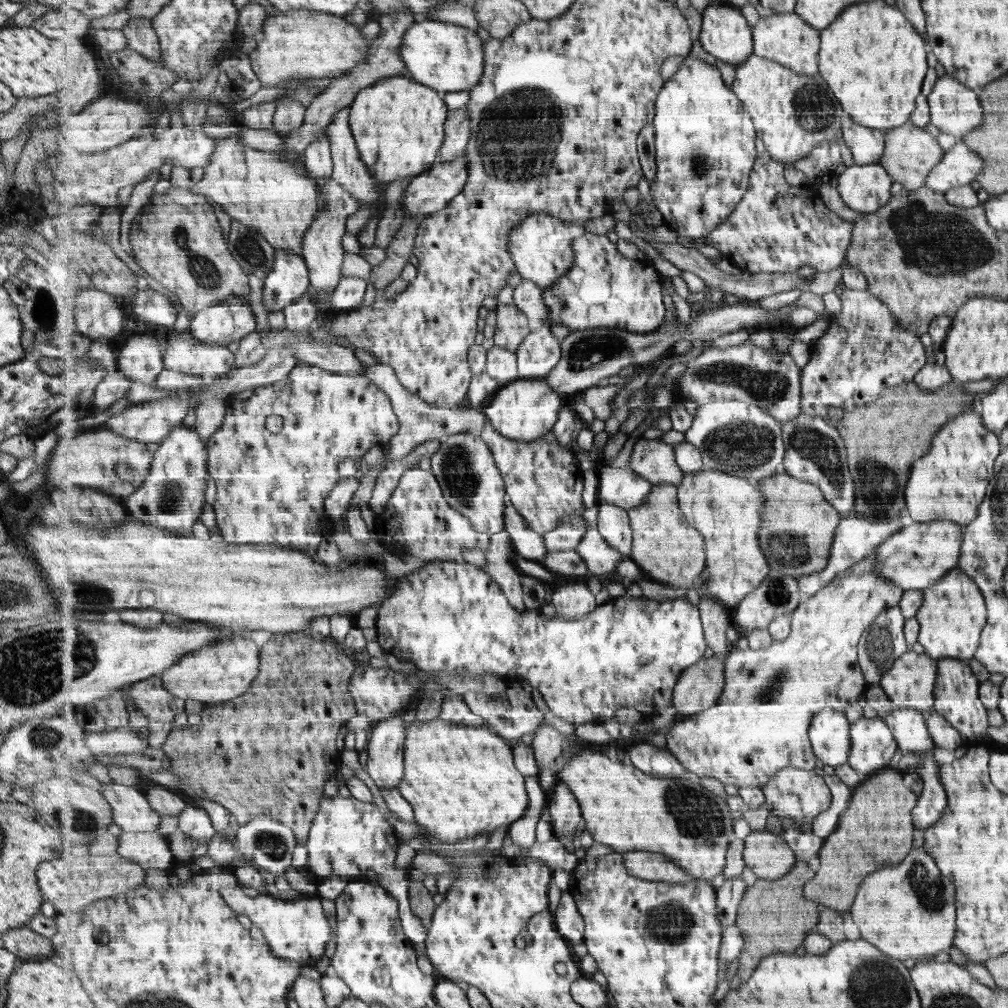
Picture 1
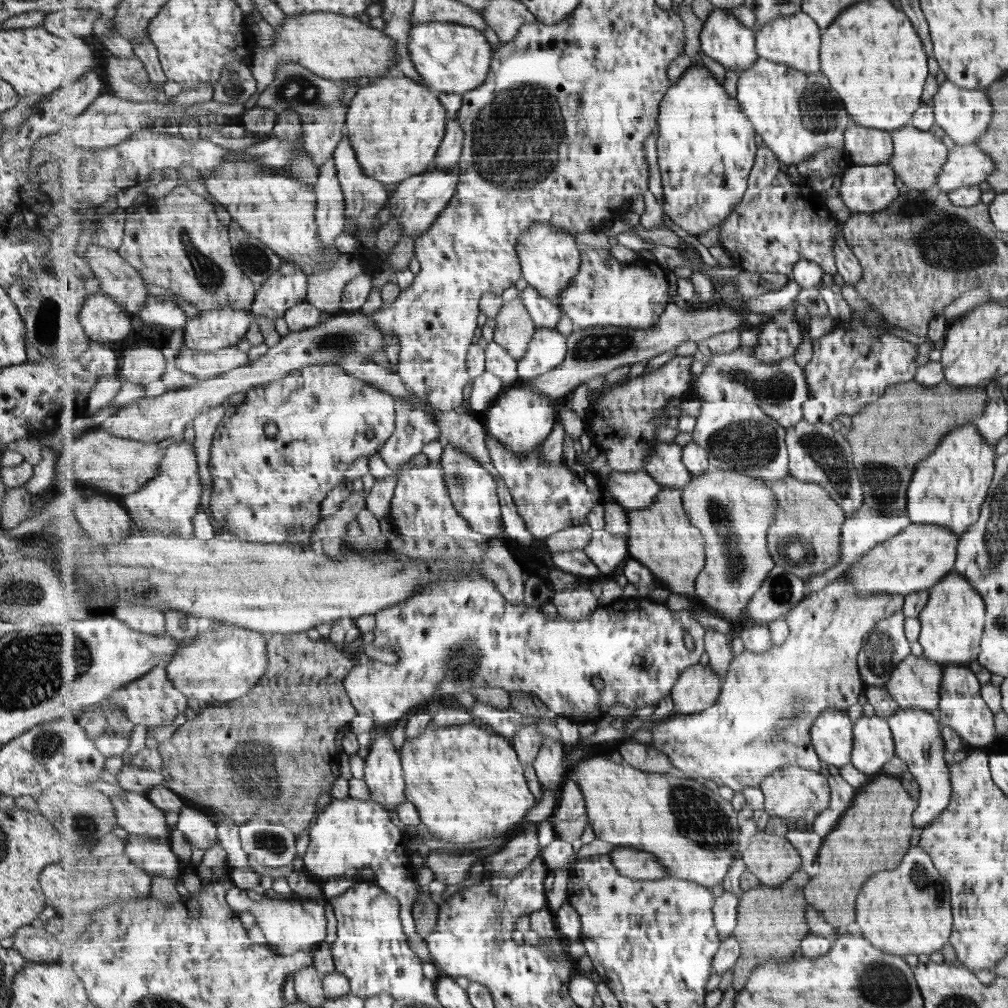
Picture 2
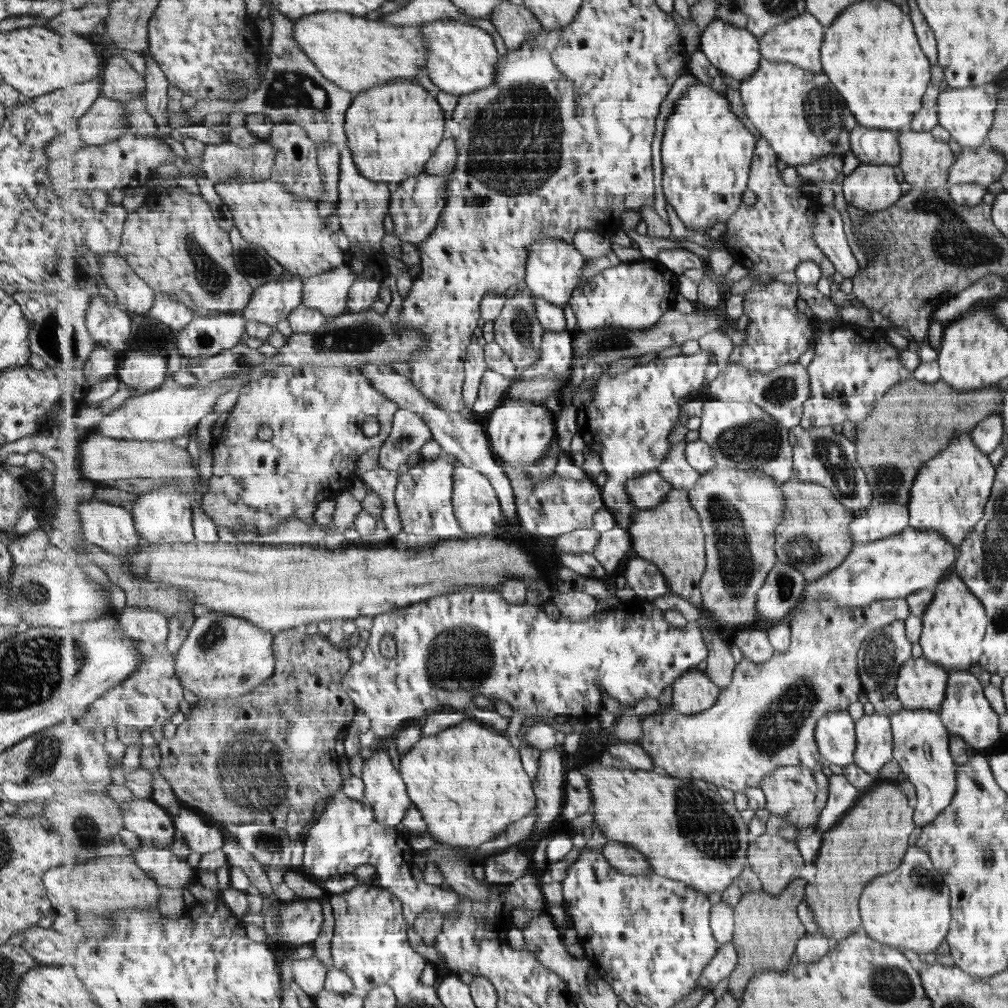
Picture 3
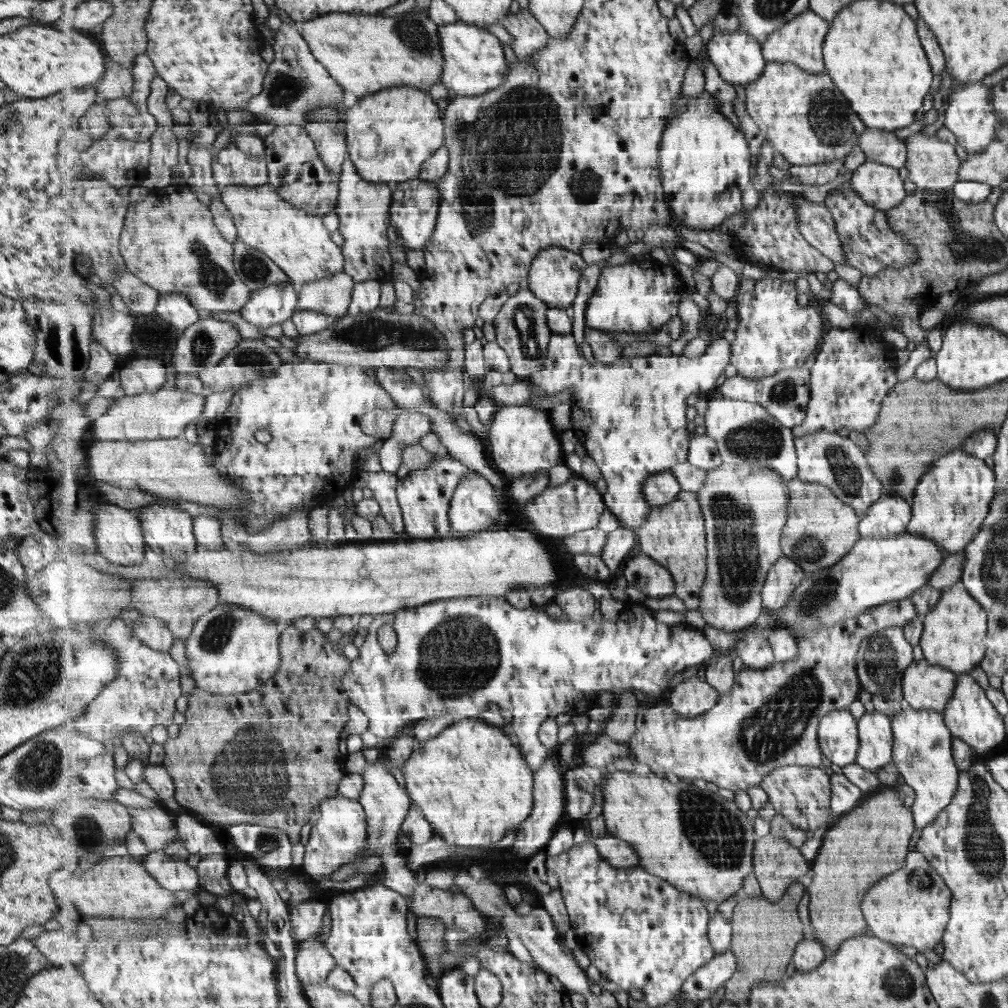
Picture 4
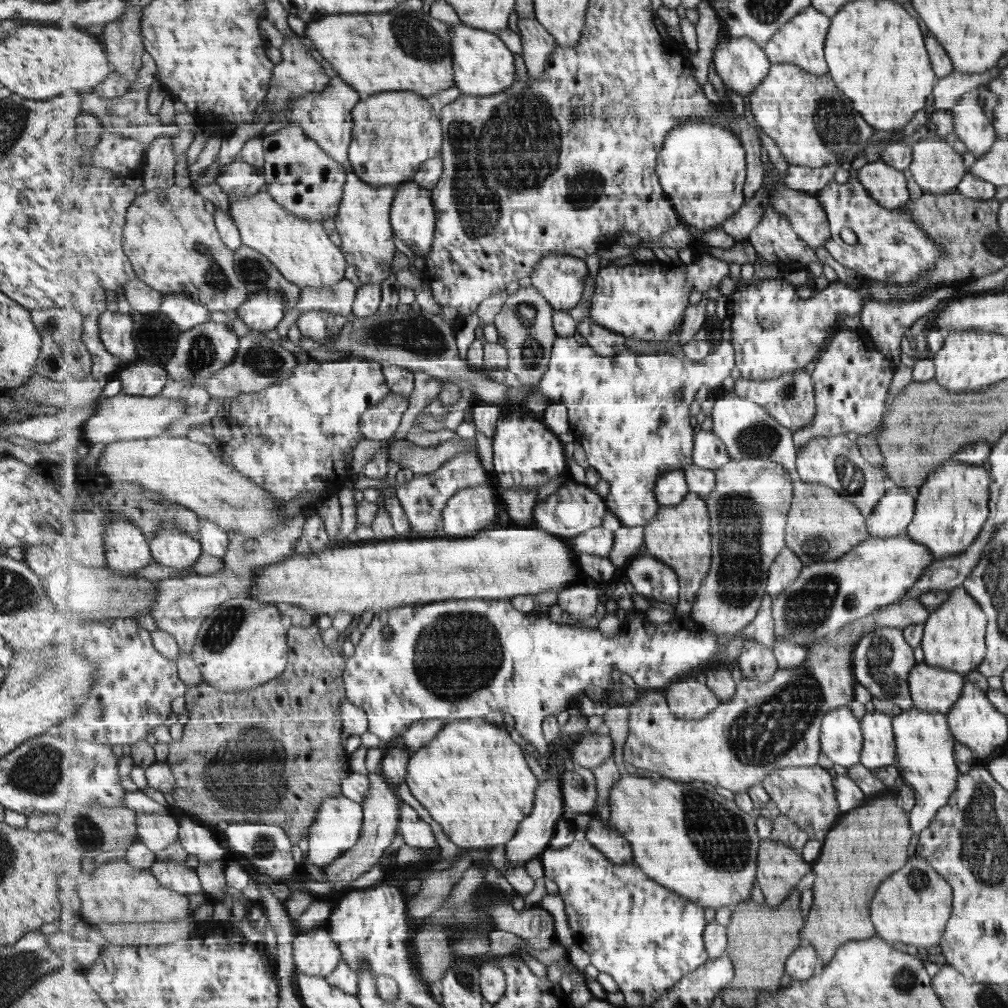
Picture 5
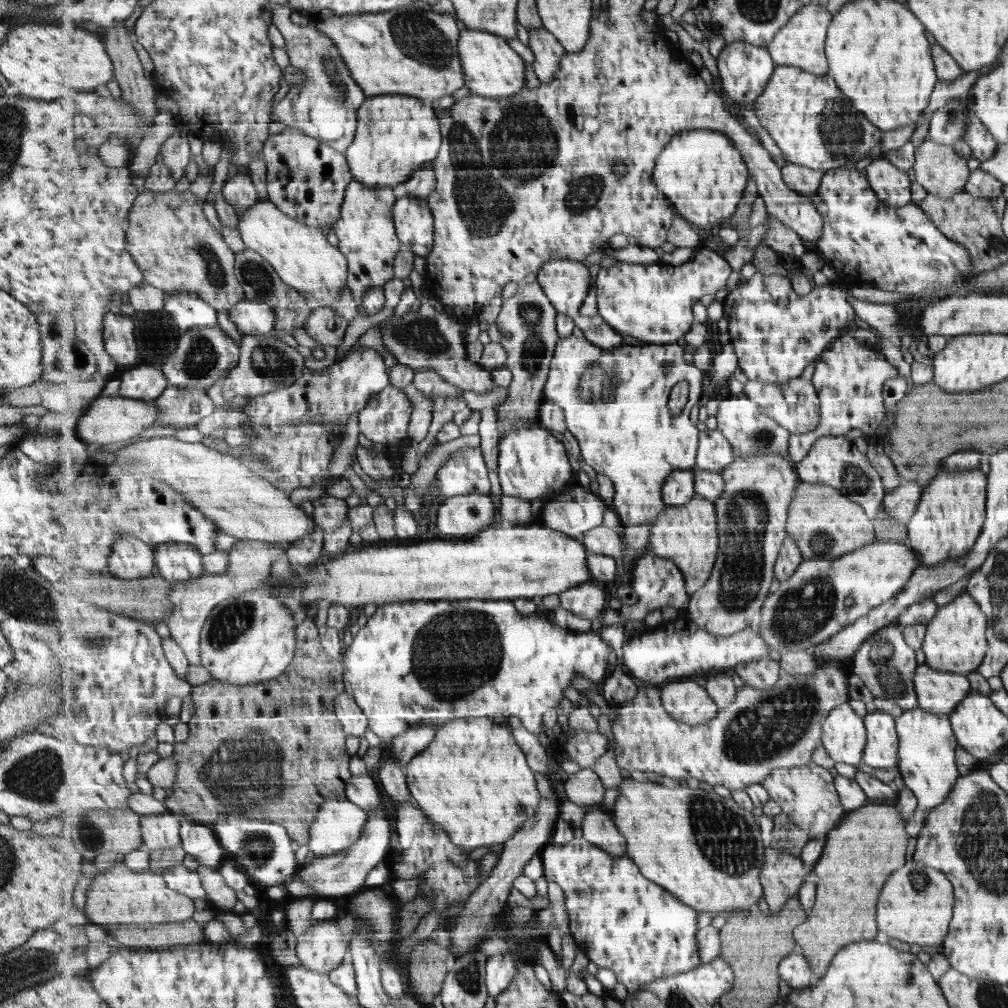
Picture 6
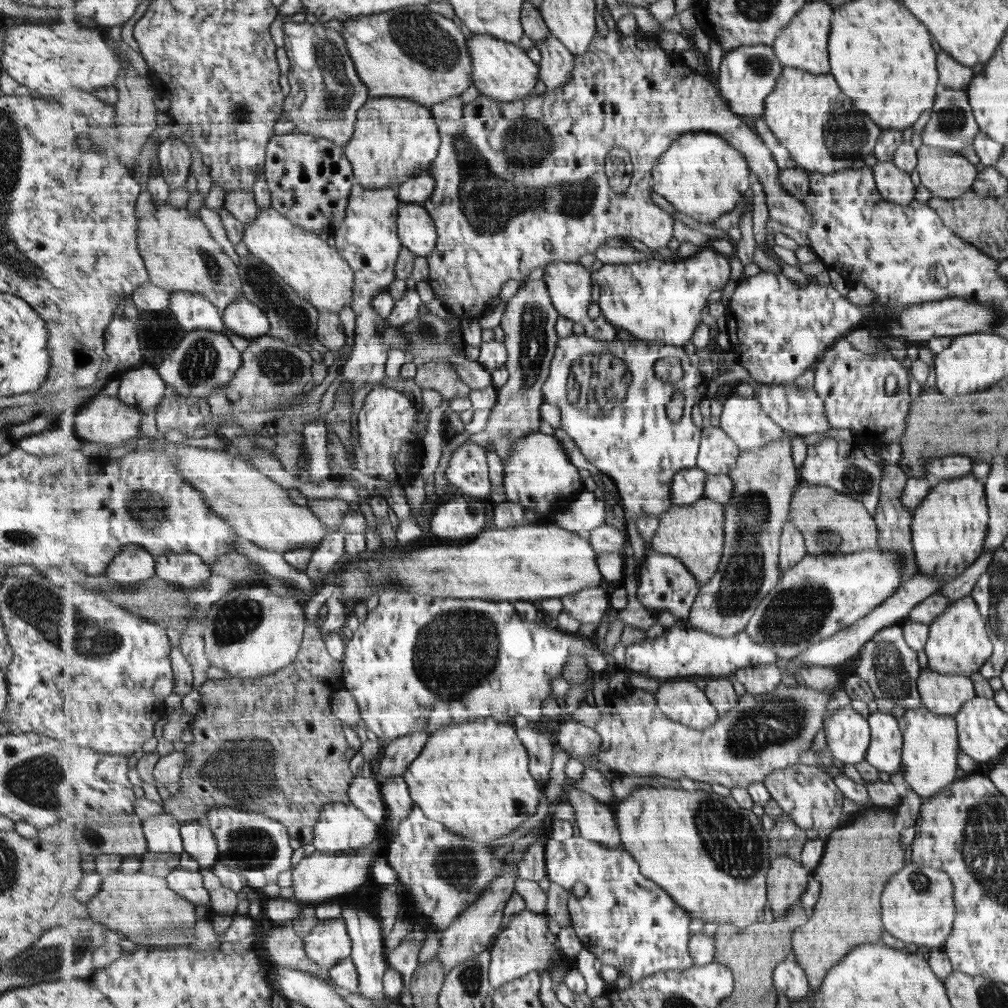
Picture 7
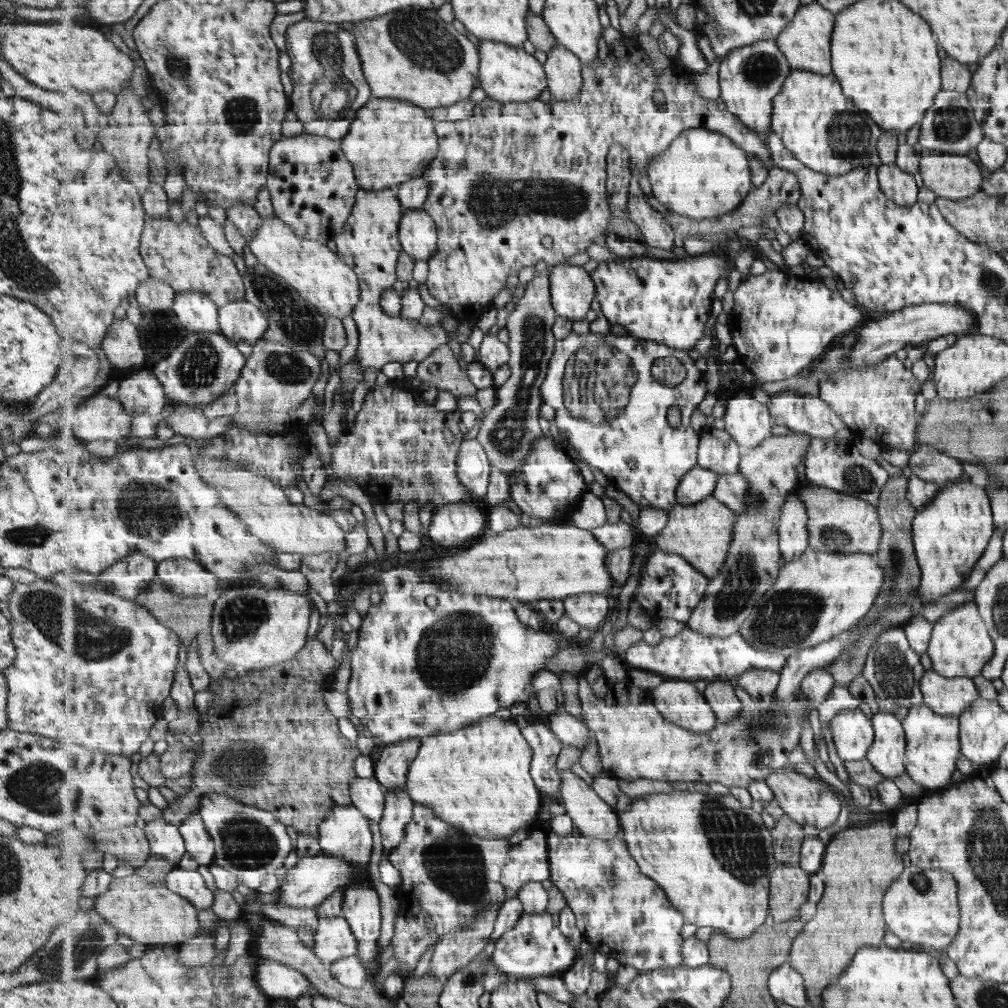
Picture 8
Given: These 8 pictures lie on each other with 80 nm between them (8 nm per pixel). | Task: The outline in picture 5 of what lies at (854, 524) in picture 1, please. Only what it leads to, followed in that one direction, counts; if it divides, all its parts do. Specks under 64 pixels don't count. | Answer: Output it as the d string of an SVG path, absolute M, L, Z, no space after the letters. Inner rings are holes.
M889 486L874 514L866 520L870 534L883 538L905 535L913 517L913 508L914 498L906 488Z

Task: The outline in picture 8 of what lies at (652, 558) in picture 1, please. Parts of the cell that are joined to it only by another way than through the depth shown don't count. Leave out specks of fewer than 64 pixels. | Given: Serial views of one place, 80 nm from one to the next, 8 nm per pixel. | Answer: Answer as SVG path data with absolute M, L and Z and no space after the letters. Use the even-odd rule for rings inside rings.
M713 495L695 504L677 504L670 512L667 526L656 536L658 550L683 556L697 570L714 579L726 564L739 515Z

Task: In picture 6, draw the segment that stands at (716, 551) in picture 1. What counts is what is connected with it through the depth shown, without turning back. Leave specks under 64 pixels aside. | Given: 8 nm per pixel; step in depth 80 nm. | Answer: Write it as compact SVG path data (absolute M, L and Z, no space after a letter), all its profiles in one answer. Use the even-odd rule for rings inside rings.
M755 453L738 457L720 473L726 479L726 489L714 502L720 536L718 560L706 585L691 596L686 616L711 634L730 637L754 626L762 606L776 585L775 565L788 536L786 526L791 503L801 480L791 459L780 454Z

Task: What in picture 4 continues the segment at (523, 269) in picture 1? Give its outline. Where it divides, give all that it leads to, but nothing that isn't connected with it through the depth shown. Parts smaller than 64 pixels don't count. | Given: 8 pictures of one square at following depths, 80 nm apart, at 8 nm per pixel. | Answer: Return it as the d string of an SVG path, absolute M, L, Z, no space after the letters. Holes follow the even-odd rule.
M559 246L553 248L543 249L541 254L535 258L534 264L528 276L528 286L535 297L545 301L547 305L566 309L571 307L577 292L579 292L579 280L581 280L581 272L587 268L585 260L581 258L581 254L577 254L572 250L567 250Z

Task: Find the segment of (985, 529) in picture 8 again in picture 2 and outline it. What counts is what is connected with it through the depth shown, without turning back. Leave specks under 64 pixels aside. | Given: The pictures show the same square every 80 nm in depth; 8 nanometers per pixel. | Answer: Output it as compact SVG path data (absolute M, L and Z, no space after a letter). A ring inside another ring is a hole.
M974 422L955 427L939 441L938 448L929 458L923 458L912 477L907 489L907 517L911 524L939 525L960 536L978 520L988 497L990 482L994 476L994 446L988 445L979 434Z

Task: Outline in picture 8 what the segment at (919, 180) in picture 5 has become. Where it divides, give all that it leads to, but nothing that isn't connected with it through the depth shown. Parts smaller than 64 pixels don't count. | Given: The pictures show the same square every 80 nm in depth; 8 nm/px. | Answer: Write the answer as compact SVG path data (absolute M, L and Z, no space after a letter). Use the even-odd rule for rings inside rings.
M923 152L918 160L918 173L922 184L936 197L956 201L981 190L981 172L967 155L941 153L941 156L927 156Z

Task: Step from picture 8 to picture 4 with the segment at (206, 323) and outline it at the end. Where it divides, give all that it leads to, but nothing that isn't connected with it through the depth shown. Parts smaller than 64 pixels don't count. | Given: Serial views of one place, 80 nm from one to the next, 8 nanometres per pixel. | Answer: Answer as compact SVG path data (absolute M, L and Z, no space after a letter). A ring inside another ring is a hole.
M161 293L156 313L182 331L199 322L199 312L182 293Z

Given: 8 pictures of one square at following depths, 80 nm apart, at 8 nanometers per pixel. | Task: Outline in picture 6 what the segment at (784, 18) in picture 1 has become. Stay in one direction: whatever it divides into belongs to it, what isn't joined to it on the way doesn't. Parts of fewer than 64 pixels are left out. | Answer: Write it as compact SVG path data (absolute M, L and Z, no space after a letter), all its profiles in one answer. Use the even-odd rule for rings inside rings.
M818 2L804 6L767 46L777 66L796 66L816 75L827 75L830 63L826 55L826 41L832 20L830 11Z

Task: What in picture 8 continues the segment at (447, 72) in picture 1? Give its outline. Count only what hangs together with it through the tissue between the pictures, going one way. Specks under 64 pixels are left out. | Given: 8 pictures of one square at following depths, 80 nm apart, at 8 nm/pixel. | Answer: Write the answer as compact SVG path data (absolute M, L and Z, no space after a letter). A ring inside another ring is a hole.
M479 41L480 86L491 99L502 103L522 103L539 99L549 86L544 63L534 54L528 54L523 47L511 46L497 41Z

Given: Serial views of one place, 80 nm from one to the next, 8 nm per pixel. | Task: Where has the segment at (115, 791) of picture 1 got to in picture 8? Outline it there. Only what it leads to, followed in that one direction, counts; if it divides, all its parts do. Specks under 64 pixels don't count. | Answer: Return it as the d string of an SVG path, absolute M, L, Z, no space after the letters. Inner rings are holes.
M159 817L145 822L143 829L150 840L152 853L160 855L167 862L177 865L187 852L180 826L169 824L165 818Z

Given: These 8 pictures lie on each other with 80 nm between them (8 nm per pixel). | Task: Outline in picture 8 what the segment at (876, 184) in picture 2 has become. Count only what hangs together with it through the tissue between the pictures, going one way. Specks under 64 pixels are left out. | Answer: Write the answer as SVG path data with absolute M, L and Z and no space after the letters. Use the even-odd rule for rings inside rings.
M896 163L878 165L878 179L882 191L893 202L899 205L913 205L917 198L917 184L913 182L911 174L904 171Z

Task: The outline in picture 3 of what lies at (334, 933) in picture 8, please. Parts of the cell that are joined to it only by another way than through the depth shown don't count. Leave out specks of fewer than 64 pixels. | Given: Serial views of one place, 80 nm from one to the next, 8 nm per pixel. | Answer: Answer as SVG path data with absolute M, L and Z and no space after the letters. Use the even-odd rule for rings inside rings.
M312 956L305 960L293 961L292 972L296 983L314 999L324 990L329 970L323 966L319 958Z

